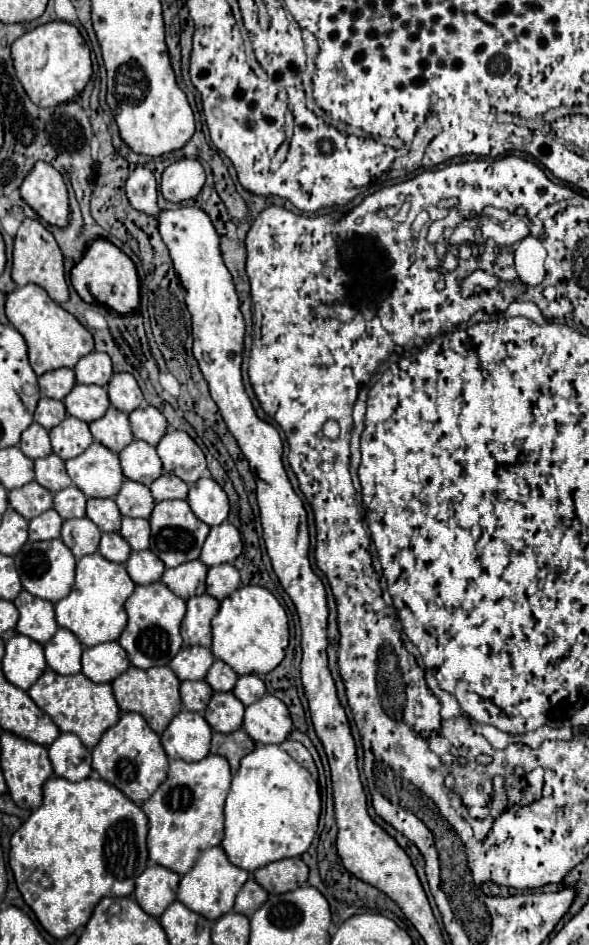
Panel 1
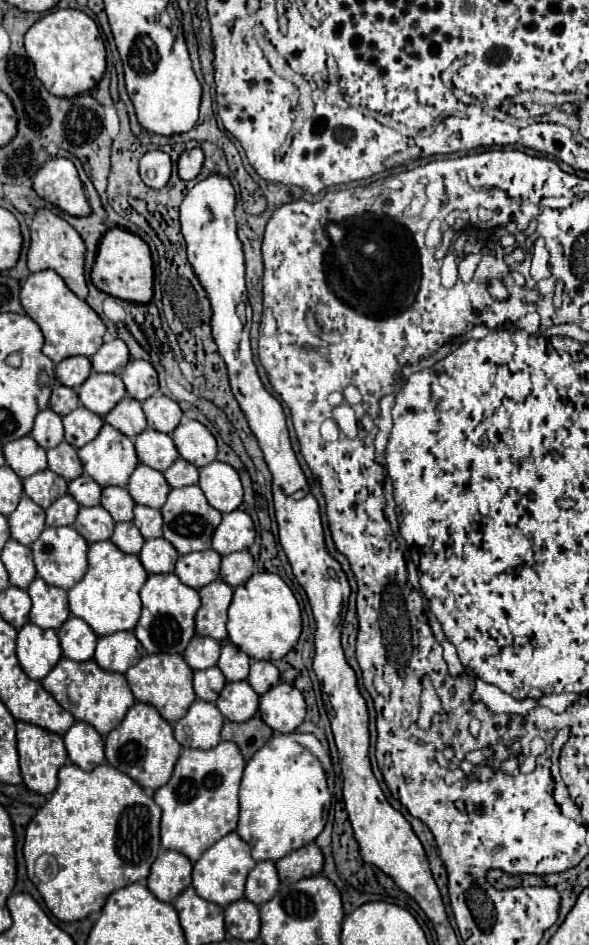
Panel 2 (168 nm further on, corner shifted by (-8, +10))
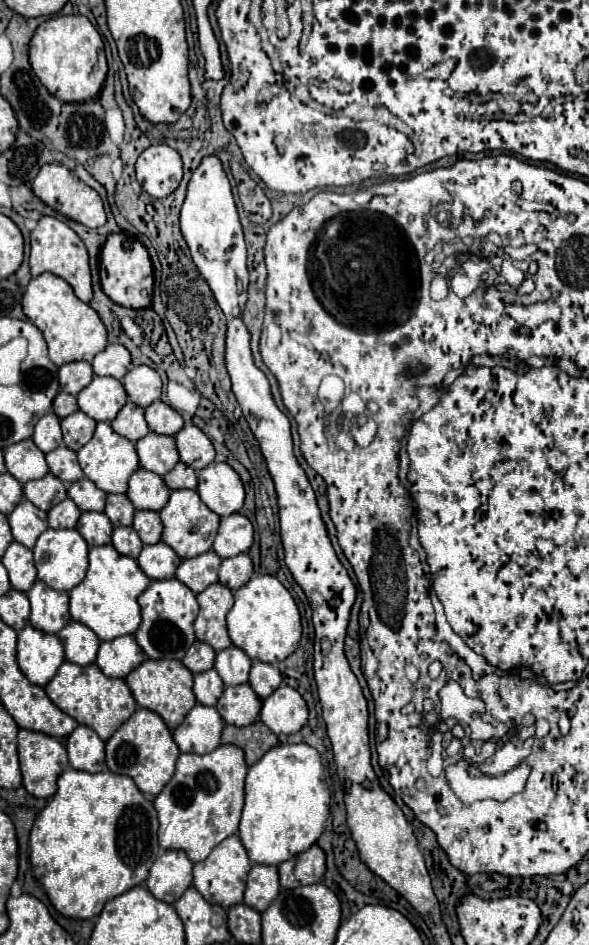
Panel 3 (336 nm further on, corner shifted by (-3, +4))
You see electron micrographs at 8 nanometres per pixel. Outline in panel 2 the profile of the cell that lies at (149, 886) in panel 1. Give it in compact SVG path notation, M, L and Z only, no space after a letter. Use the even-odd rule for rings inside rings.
M163 851L151 865L147 879L149 891L165 903L173 903L175 897L191 885L191 861L177 851Z

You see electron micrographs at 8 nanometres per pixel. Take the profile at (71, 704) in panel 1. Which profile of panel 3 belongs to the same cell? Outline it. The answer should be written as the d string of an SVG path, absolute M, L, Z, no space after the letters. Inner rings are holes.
M64 661L58 673L54 675L54 679L44 689L62 711L74 717L80 725L94 729L102 741L108 741L110 735L136 711L136 701L126 681L106 677L94 663L82 667L82 665Z

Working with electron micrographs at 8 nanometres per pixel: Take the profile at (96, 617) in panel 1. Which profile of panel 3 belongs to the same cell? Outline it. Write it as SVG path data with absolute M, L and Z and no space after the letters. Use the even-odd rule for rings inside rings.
M112 545L92 547L88 573L84 581L70 591L70 615L74 621L90 627L100 641L130 635L142 621L138 597L148 585L150 579L142 573L136 559L120 555Z

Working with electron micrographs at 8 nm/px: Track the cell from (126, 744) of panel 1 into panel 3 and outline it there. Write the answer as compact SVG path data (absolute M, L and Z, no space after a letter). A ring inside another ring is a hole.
M136 709L136 713L108 739L106 743L106 765L110 771L130 775L138 789L148 795L158 795L174 775L174 765L180 755L178 745L172 739L164 719L150 709Z

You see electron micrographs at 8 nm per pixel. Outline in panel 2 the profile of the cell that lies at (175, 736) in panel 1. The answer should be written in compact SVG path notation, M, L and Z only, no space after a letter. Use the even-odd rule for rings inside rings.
M195 699L187 715L173 725L173 731L181 747L213 749L221 741L219 739L221 727L223 727L223 715L219 713L217 705Z

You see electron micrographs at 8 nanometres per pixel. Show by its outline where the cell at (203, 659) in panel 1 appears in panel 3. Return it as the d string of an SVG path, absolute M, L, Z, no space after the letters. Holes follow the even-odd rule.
M196 641L196 643L192 643L192 647L186 651L182 663L184 663L192 673L202 673L202 671L208 671L208 669L214 667L214 657L216 657L216 651L214 651L208 643Z

